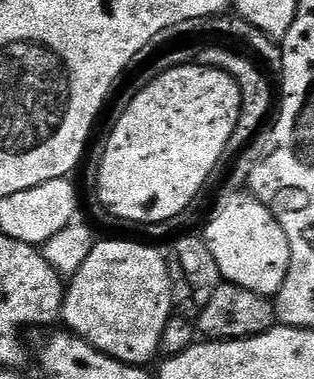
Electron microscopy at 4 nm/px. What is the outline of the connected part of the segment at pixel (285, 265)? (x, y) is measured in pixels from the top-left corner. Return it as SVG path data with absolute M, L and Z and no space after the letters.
M250 192L244 194L224 194L216 202L208 223L204 226L202 237L206 248L210 248L210 256L214 256L218 264L221 279L238 288L247 288L249 292L258 292L258 296L275 299L286 280L286 272L290 272L290 240L286 240L286 232L274 220L274 216L264 204Z

